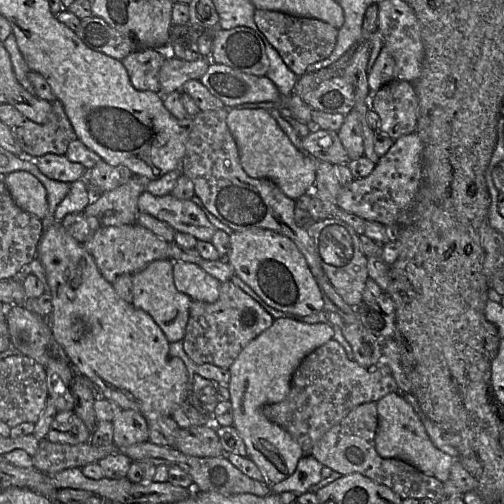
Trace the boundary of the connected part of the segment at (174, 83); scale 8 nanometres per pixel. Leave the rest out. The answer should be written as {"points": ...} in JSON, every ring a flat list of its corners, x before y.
{"points":[[167,55,159,71,159,94,166,96,180,91,181,87,190,80,199,80,208,70,210,57,200,57,195,61,185,61,172,55]]}

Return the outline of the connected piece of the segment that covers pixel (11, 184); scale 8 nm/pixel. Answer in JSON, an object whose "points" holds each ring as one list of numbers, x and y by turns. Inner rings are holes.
{"points":[[15,171,3,180,19,208,43,219,48,211,47,192,43,184,26,171]]}

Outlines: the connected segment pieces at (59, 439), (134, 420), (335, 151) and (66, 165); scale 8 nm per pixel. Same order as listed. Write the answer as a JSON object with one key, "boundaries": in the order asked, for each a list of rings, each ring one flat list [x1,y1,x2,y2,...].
{"boundaries":[[[60,411,53,419,46,439,53,443,76,445,89,442,91,434,74,411]],[[123,409,112,423,113,444,118,448,149,441,147,420,136,410]],[[313,122,307,126,310,133,301,139,301,143,309,156,334,166,348,164,350,158,336,131,320,129]],[[46,154,33,160,40,172,52,180,72,183,86,178,87,169,80,163,71,162,65,155]]]}

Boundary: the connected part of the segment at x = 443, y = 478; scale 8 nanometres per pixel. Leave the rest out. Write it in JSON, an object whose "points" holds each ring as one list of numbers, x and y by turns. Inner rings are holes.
{"points":[[392,392,376,402,378,428,375,438,377,453,384,458,396,458,408,462,424,474,435,477,443,484,450,478,454,458,439,450,430,440,418,414,404,399,401,392]]}

